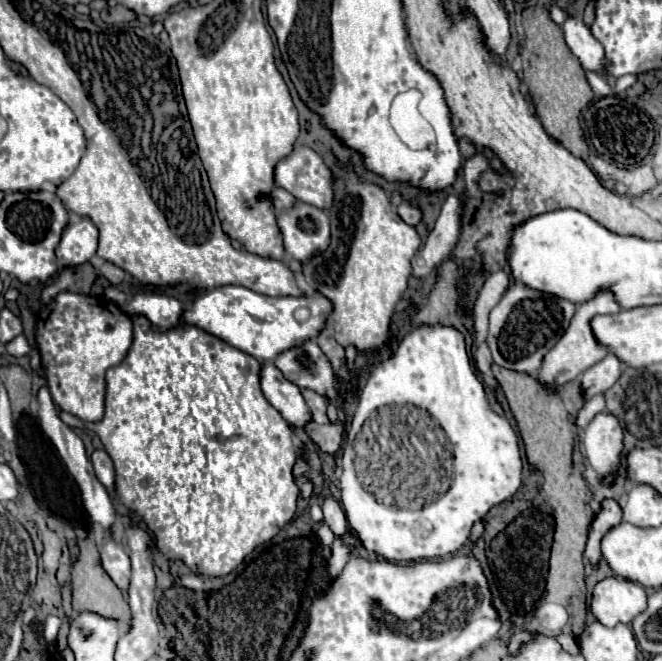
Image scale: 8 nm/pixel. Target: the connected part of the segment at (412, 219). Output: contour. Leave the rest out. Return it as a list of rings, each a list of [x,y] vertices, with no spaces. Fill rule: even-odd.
[[[403,201],[403,203],[397,207],[397,213],[399,213],[401,219],[403,219],[405,223],[409,223],[409,225],[417,225],[417,223],[421,221],[421,217],[423,217],[421,209],[419,209],[417,205],[413,205],[411,201]]]

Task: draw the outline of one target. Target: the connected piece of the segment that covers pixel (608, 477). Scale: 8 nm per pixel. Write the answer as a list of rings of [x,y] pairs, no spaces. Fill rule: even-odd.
[[[597,415],[585,429],[585,453],[589,465],[601,477],[603,487],[611,487],[617,479],[623,451],[623,429],[613,415]]]

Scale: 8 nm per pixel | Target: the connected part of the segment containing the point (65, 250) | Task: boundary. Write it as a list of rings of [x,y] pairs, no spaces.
[[[75,217],[63,229],[55,255],[61,265],[79,265],[89,261],[97,251],[97,227],[89,217]]]

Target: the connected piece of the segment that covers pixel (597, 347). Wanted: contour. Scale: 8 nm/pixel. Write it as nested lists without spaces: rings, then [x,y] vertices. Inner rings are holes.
[[[601,289],[597,291],[597,295],[581,305],[577,305],[577,311],[575,311],[575,317],[571,319],[571,325],[569,329],[565,331],[563,339],[559,339],[559,343],[547,353],[547,359],[543,359],[543,367],[539,371],[539,381],[545,383],[545,385],[563,385],[567,381],[573,381],[577,379],[583,371],[587,371],[589,367],[593,367],[595,363],[599,363],[607,353],[609,349],[603,347],[595,333],[593,333],[593,327],[591,327],[591,319],[595,315],[609,315],[609,313],[619,313],[621,307],[615,299],[615,295],[609,291],[609,289]]]

